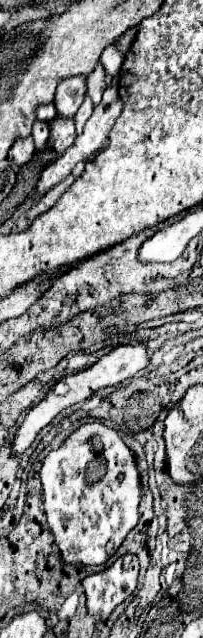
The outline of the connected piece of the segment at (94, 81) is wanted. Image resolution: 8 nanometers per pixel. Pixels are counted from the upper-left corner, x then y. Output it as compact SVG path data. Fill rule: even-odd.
M97 64L97 68L87 76L87 86L89 86L89 96L91 96L93 104L97 104L97 102L101 100L103 90L107 88L107 82L105 82L105 68L103 68L103 64Z

